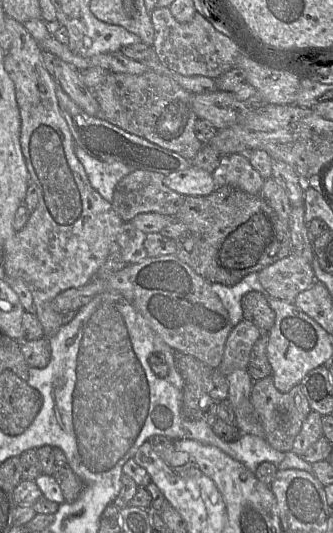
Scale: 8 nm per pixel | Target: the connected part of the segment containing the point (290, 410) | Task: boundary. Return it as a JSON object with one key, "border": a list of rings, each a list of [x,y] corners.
{"border":[[[269,375],[253,382],[249,399],[260,418],[265,432],[264,439],[268,444],[281,452],[292,451],[295,438],[311,412],[302,386],[298,384],[289,392],[282,393],[276,389],[272,375]]]}

